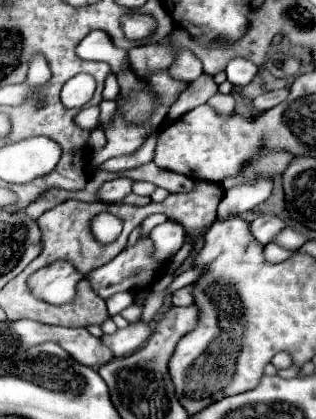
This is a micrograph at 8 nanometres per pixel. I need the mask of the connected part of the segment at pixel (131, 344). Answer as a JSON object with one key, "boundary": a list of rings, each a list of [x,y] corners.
{"boundary":[[[137,321],[127,325],[125,329],[119,329],[115,335],[103,335],[101,339],[107,347],[111,347],[115,357],[123,357],[141,349],[149,339],[149,335],[151,335],[151,325],[145,321]]]}

